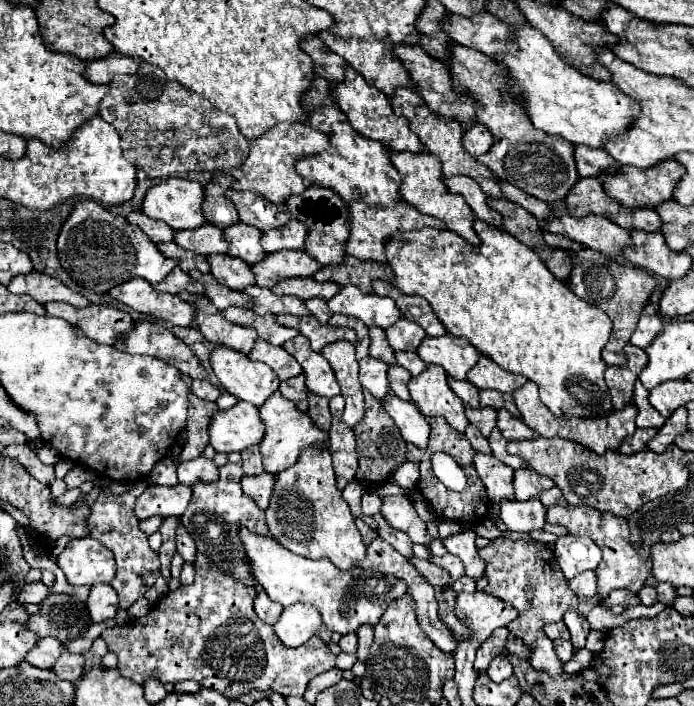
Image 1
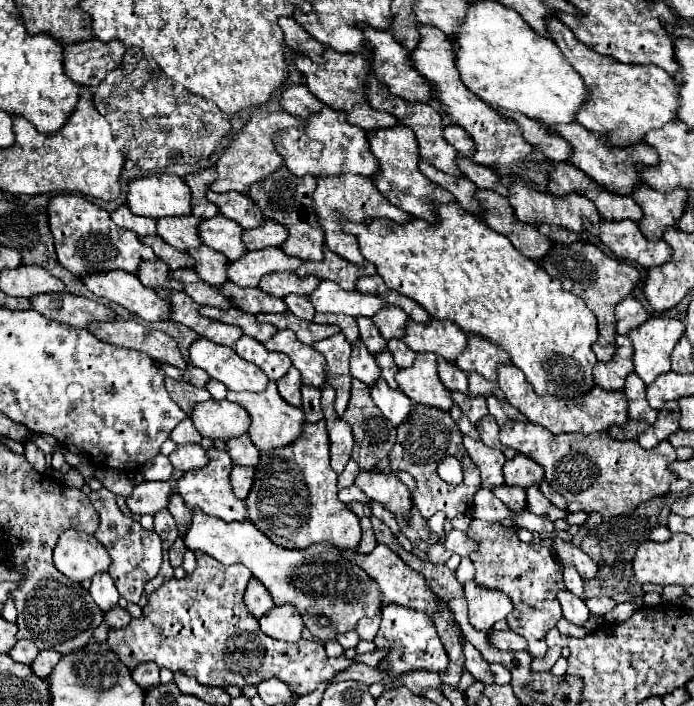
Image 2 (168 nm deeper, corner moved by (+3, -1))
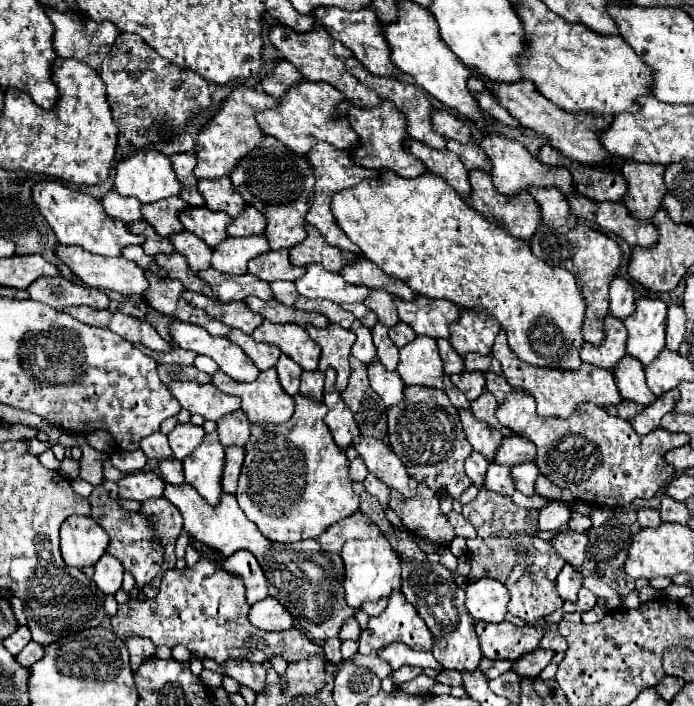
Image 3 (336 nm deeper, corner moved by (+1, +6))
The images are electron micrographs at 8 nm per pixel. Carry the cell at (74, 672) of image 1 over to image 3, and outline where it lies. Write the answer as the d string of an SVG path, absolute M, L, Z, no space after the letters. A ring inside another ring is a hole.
M29 641L25 647L23 647L23 651L15 657L17 661L19 661L19 665L23 665L23 667L31 667L35 661L39 661L43 657L43 649L39 647L39 643L35 643L35 641Z

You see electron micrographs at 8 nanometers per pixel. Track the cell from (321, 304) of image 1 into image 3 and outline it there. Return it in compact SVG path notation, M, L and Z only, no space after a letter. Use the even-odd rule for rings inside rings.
M271 281L269 287L273 291L273 297L279 303L283 303L283 305L293 305L295 299L297 299L297 295L299 295L297 289L295 289L295 285L291 281Z

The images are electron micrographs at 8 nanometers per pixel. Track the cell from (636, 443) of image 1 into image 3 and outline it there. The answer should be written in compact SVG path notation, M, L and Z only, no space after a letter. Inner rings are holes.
M623 399L619 405L607 405L609 415L617 415L625 421L631 421L641 411L643 411L643 405L635 405L633 401L627 401L627 399Z

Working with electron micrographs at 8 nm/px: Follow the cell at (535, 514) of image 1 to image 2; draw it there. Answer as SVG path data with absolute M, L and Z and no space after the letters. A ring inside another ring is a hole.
M503 486L503 488L493 488L493 494L509 508L511 514L519 514L519 512L525 512L525 510L527 510L525 490L523 490L523 488Z

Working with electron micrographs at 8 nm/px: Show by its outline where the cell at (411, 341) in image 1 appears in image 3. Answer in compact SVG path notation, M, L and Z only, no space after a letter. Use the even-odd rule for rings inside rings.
M373 289L367 297L367 301L363 301L365 307L369 307L383 325L387 327L393 327L399 317L397 317L397 309L395 309L395 303L393 303L393 295L389 295L387 291L381 291L381 289Z

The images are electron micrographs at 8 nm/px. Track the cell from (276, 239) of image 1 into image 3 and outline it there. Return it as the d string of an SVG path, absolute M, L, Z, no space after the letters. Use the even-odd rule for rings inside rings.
M251 205L239 213L239 217L233 217L231 225L227 225L227 231L231 237L249 237L249 235L263 235L267 221L265 217Z

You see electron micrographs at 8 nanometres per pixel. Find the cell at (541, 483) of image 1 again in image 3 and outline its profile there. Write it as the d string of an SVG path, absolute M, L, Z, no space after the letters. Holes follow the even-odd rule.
M513 433L511 437L503 437L495 453L495 463L507 465L507 467L527 463L533 459L535 459L535 445L525 437L519 437L517 433Z

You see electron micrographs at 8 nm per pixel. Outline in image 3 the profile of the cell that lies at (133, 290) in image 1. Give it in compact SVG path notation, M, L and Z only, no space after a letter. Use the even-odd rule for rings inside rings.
M57 245L55 247L55 255L73 271L73 275L77 275L87 287L95 287L101 291L117 291L121 295L139 295L143 297L145 289L147 289L147 279L143 269L125 259L125 257L101 257L101 255L91 255L85 249L79 247L65 247L65 245Z

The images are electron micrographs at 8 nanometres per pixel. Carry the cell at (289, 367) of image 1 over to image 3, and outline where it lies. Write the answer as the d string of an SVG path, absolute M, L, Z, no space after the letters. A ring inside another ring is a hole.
M231 329L229 335L227 335L227 339L233 341L235 345L239 345L239 347L247 353L247 357L255 363L255 367L257 367L259 371L267 371L267 369L275 367L279 355L281 355L281 351L279 351L277 345L257 343L257 341L251 339L251 335L241 333L239 329Z

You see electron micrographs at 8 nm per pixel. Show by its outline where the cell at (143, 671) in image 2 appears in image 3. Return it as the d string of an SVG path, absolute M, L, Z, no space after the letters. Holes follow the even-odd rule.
M127 637L127 649L131 653L131 669L135 671L143 657L153 657L155 655L155 645L149 643L147 639L139 637Z

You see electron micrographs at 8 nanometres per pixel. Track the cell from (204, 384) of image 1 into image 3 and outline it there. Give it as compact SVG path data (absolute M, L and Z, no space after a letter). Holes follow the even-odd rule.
M173 349L169 353L149 353L153 359L157 359L157 363L177 363L177 365L193 365L197 353L191 353L191 351L185 351L185 349Z

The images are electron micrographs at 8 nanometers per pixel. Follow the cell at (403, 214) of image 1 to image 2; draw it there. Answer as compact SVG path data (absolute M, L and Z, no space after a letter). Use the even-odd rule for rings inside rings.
M345 174L345 176L335 176L335 178L319 178L317 180L317 190L313 192L313 206L315 212L319 216L319 222L325 230L325 244L331 252L339 254L341 258L353 262L353 264L363 264L365 258L361 256L357 238L349 232L345 232L341 228L341 218L349 220L349 222L357 222L357 224L369 224L371 220L377 218L387 218L395 224L407 224L413 220L411 214L407 214L401 208L395 208L383 194L379 194L379 190L375 188L375 184L365 178L365 176L357 176L357 174Z

